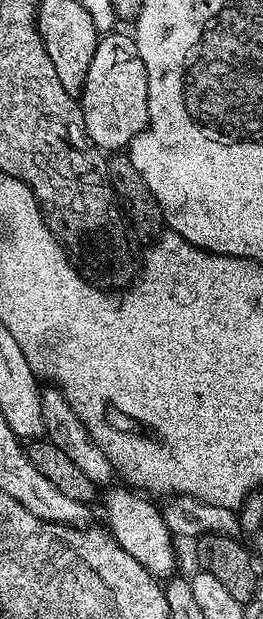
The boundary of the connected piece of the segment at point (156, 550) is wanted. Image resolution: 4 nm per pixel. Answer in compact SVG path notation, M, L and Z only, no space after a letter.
M109 489L107 491L107 493L109 492L108 499L104 502L105 508L108 509L106 526L111 537L116 539L122 549L130 552L130 556L134 556L134 560L138 560L138 564L142 564L144 570L150 571L153 578L157 580L171 579L177 573L175 546L177 543L174 541L173 534L168 530L161 509L147 502L147 500L150 501L147 497L141 496L131 489L123 489Z

